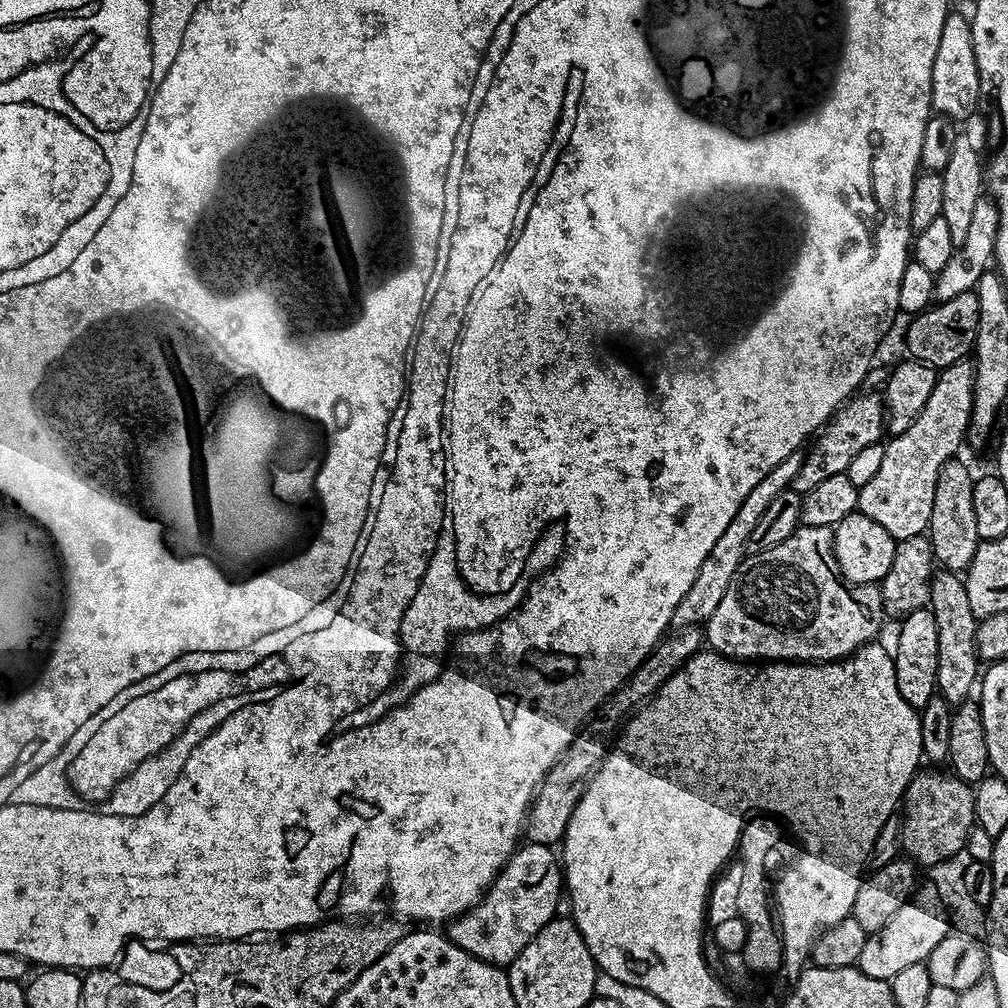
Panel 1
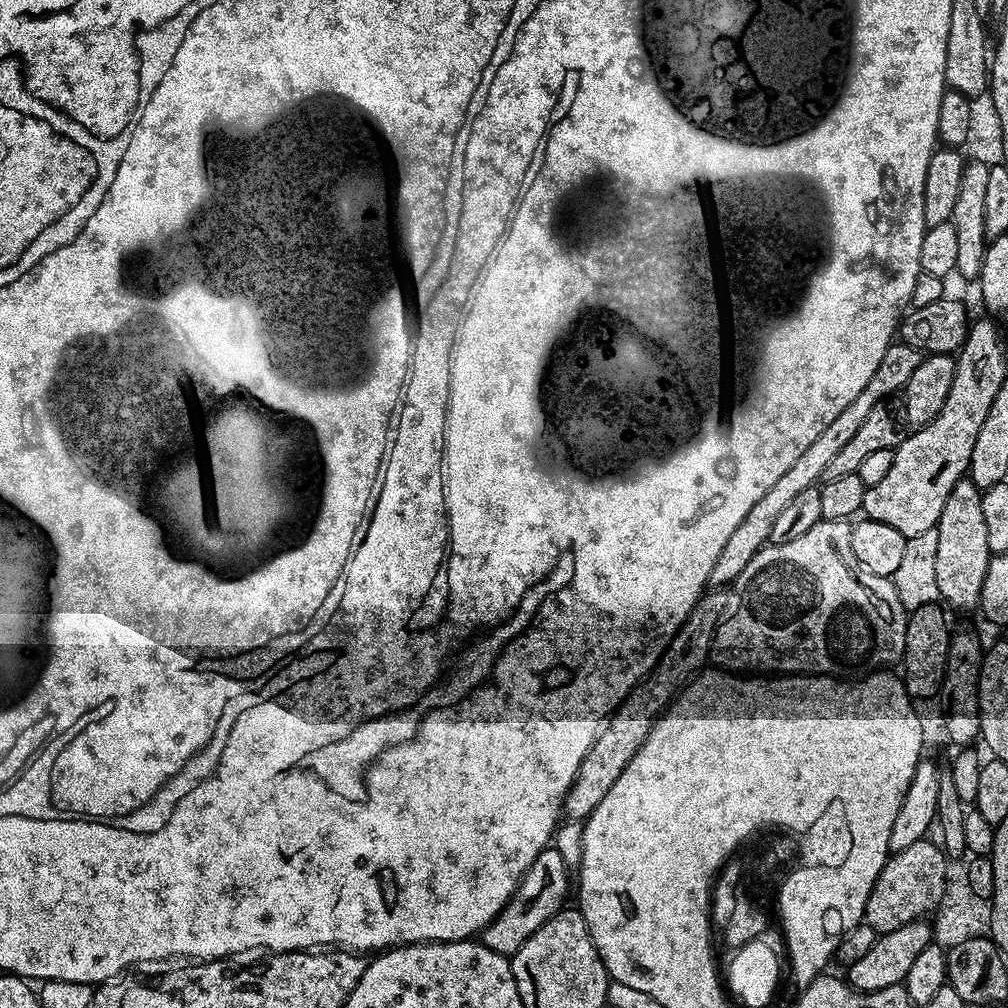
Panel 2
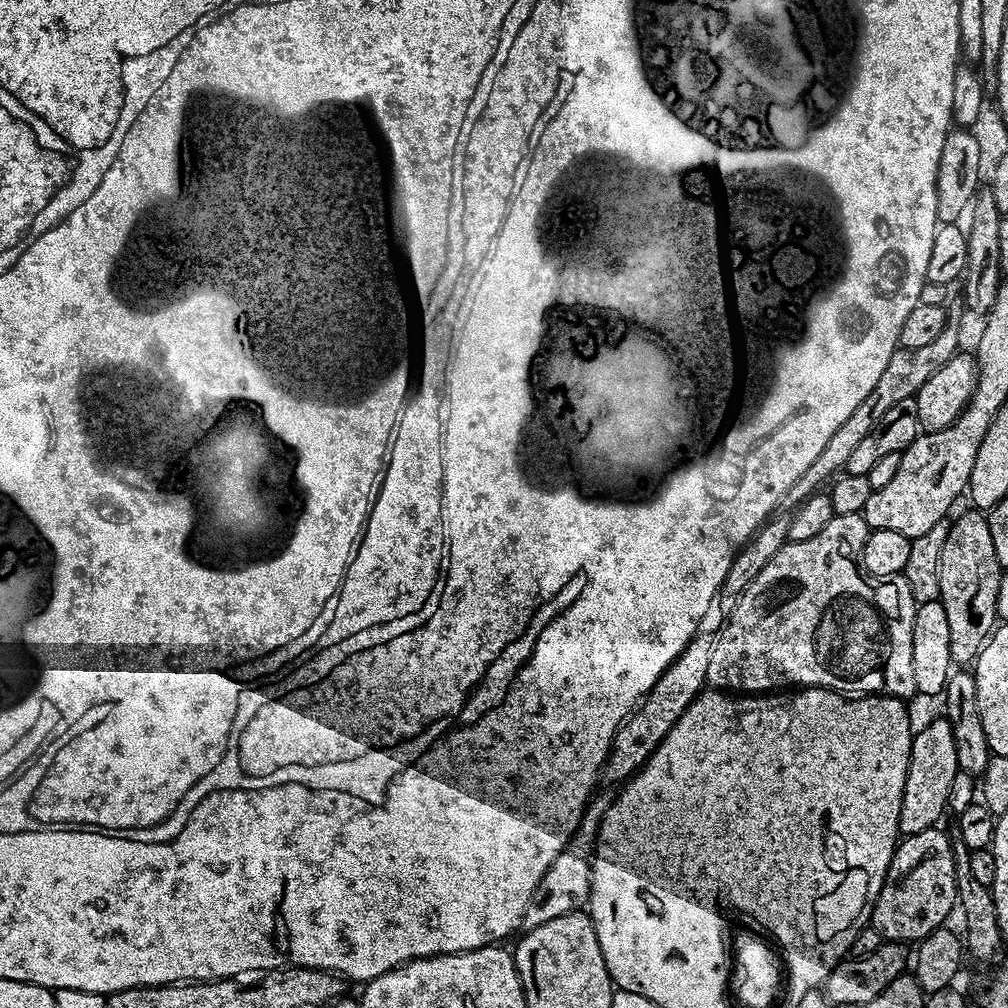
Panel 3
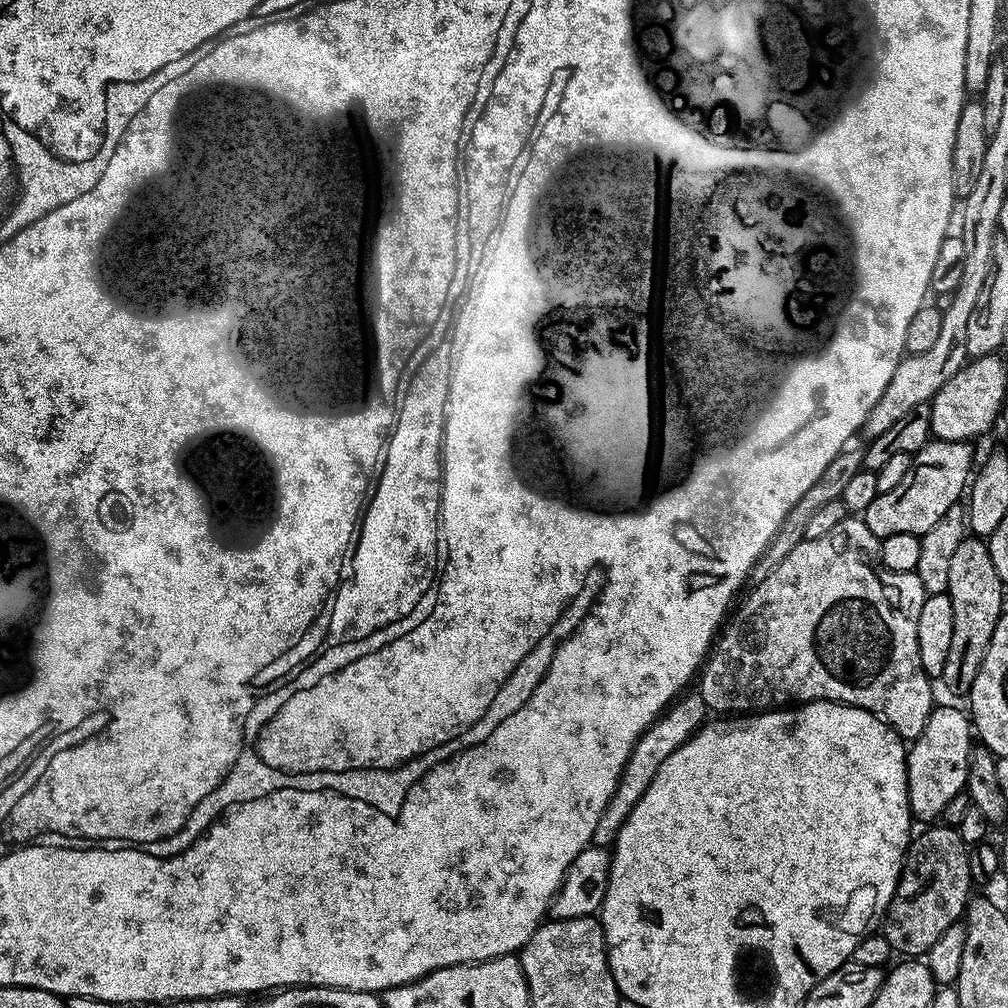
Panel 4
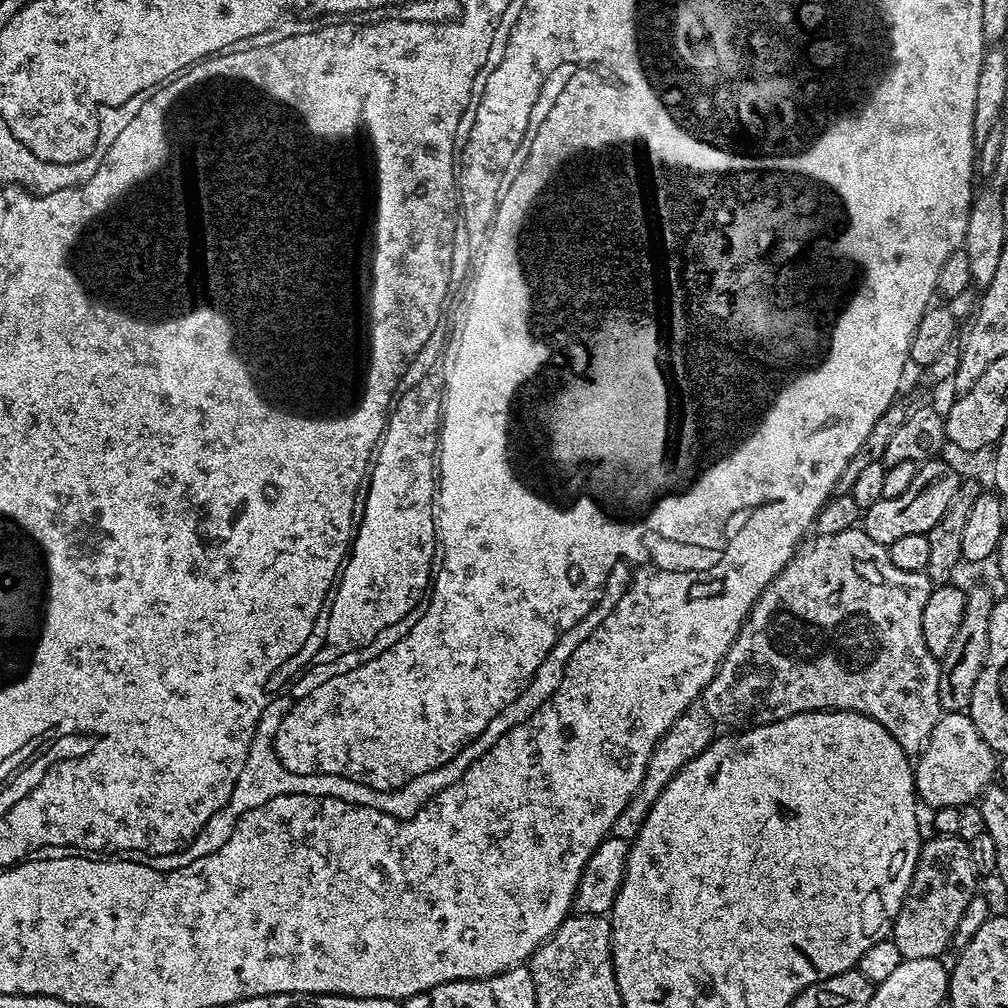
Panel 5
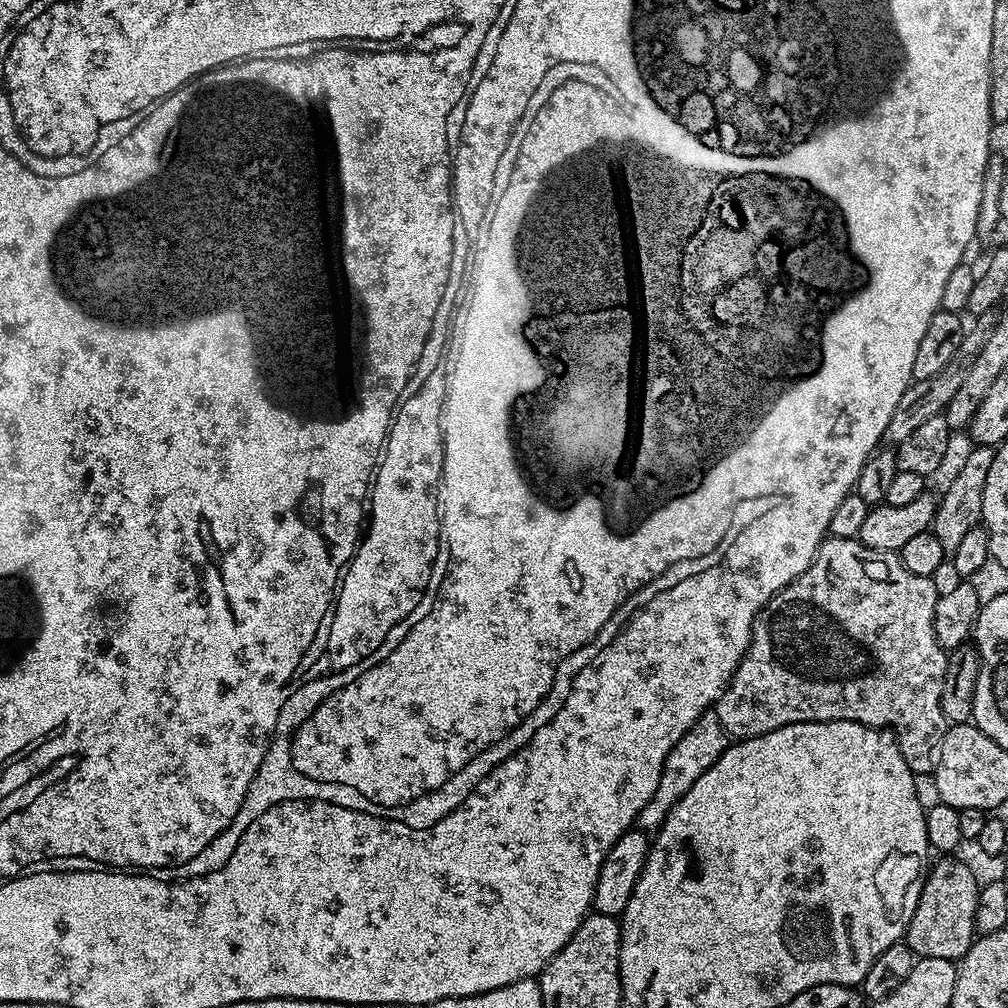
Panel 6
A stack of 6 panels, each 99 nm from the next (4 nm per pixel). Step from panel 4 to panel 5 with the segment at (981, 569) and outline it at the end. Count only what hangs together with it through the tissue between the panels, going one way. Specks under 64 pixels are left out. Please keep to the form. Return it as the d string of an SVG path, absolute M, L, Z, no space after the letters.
M968 588L966 592L966 611L954 637L950 650L940 660L940 677L938 678L938 700L941 711L963 712L971 705L974 686L984 669L984 663L990 650L990 614L994 595L988 588Z

